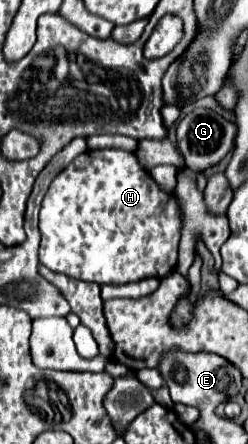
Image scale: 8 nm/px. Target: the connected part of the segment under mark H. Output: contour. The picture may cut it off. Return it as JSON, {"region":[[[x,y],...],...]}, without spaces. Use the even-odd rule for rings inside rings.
{"region":[[[123,149],[85,151],[73,159],[47,189],[39,211],[39,259],[55,273],[63,273],[81,281],[133,283],[145,277],[165,277],[177,265],[179,243],[179,207],[173,195],[163,193],[151,175],[137,163],[133,153]]]}

